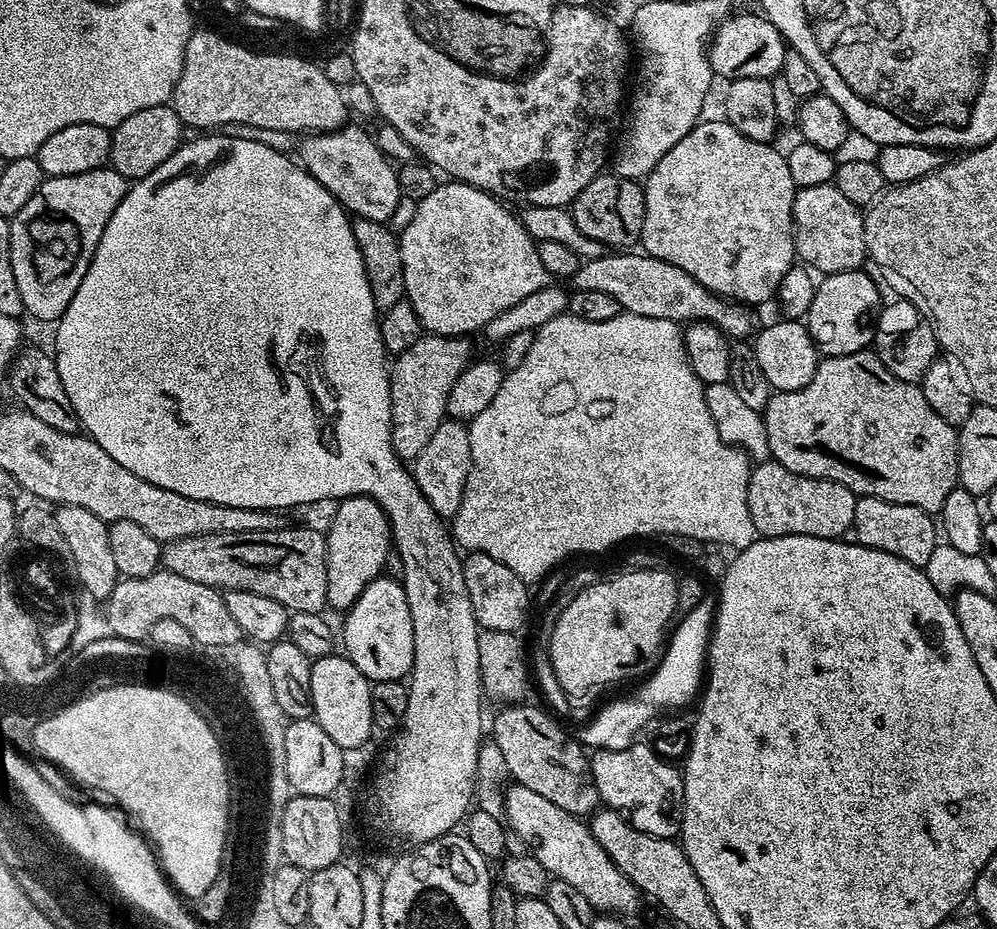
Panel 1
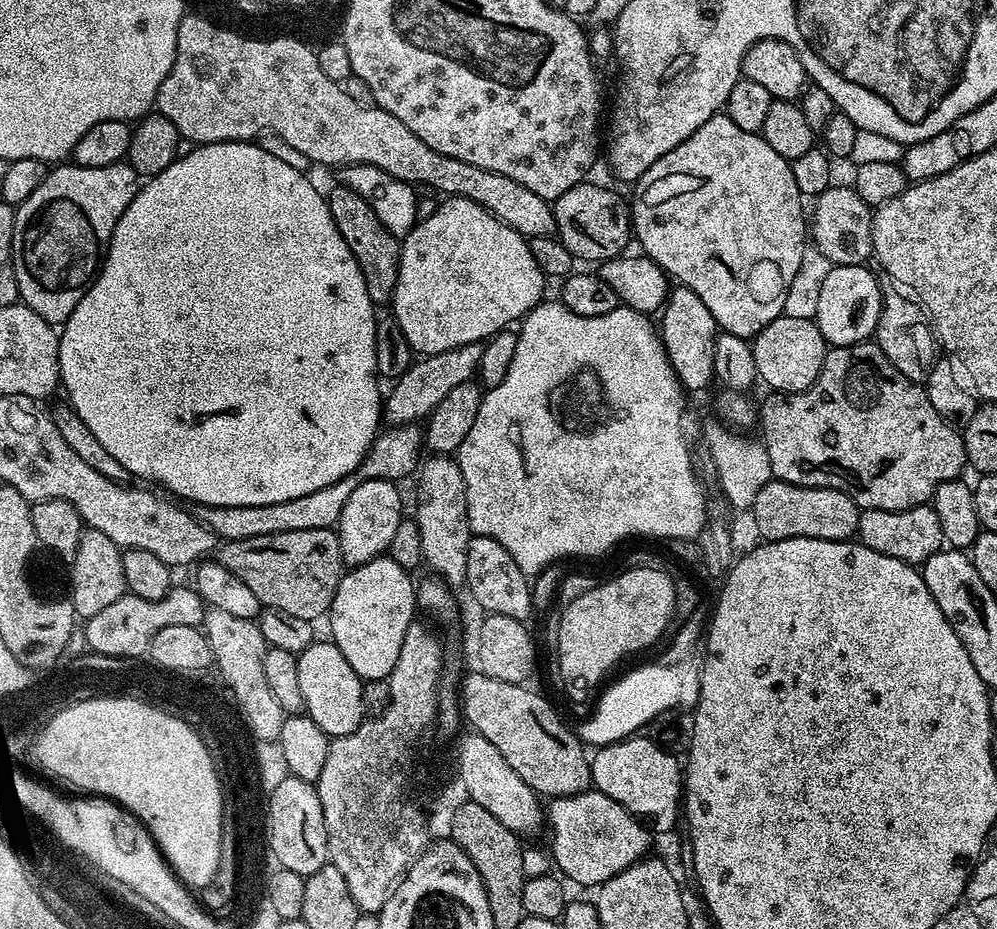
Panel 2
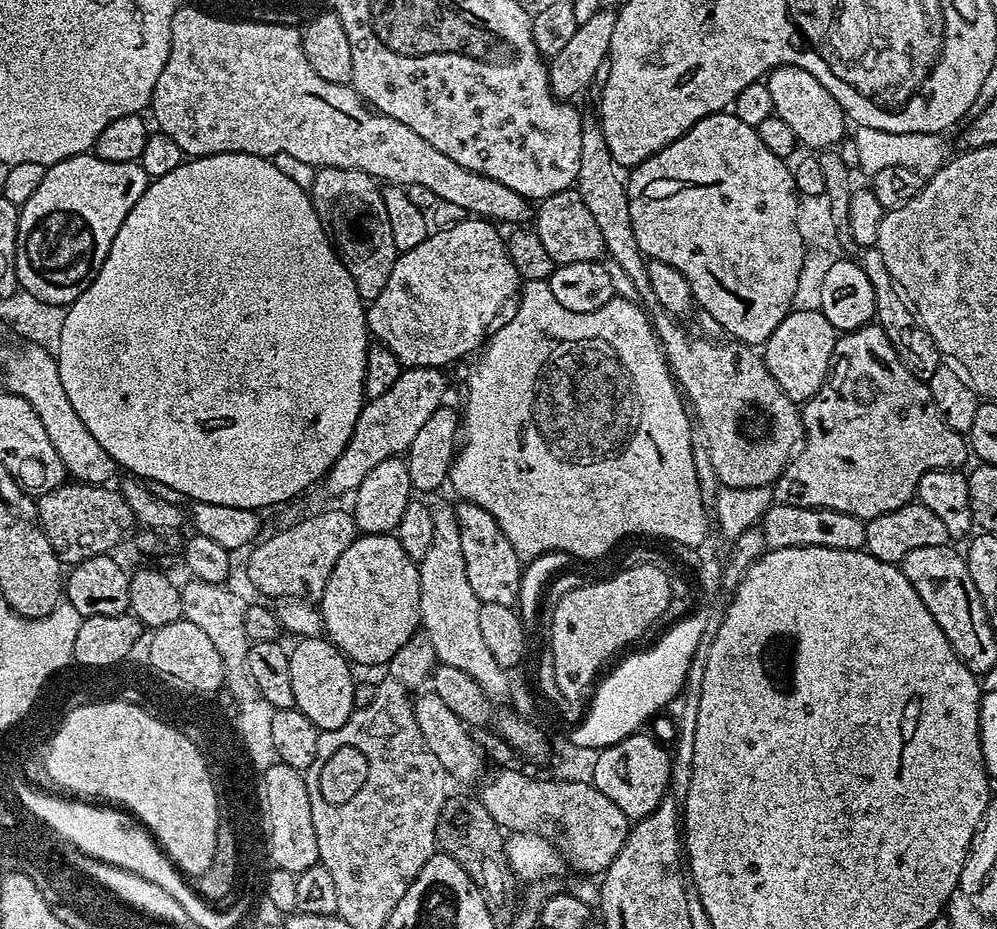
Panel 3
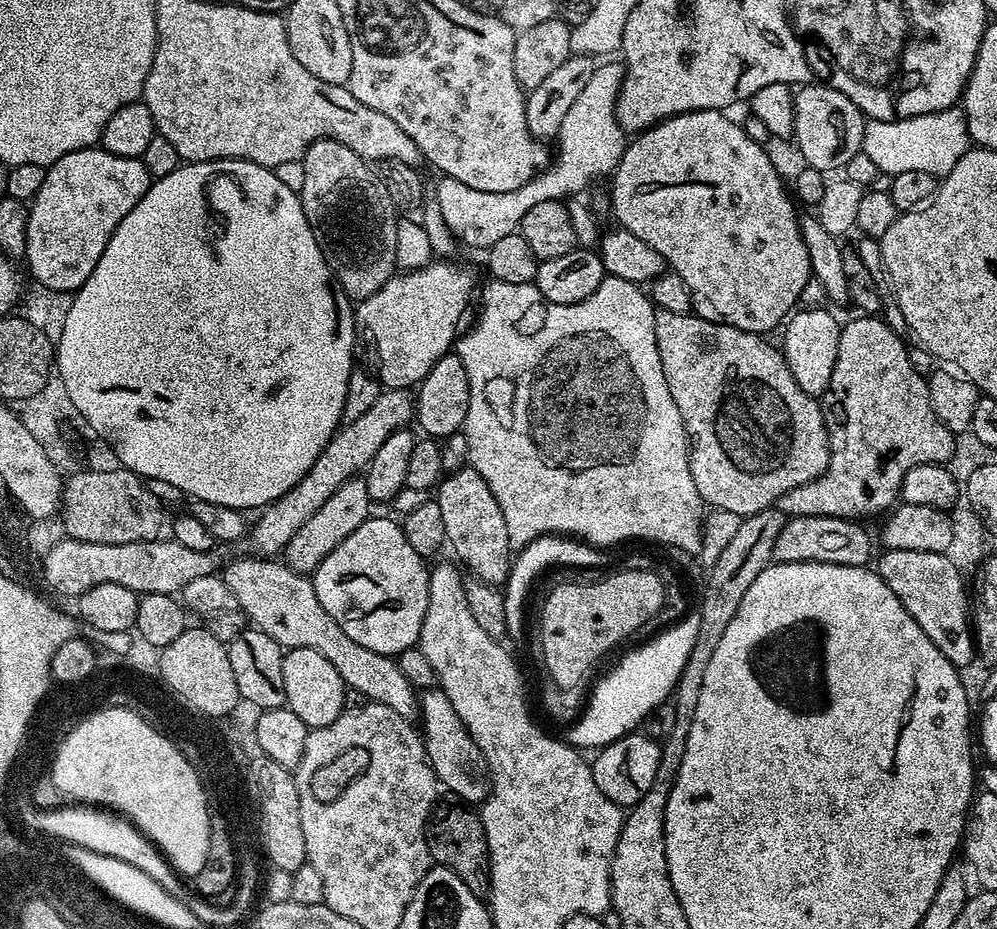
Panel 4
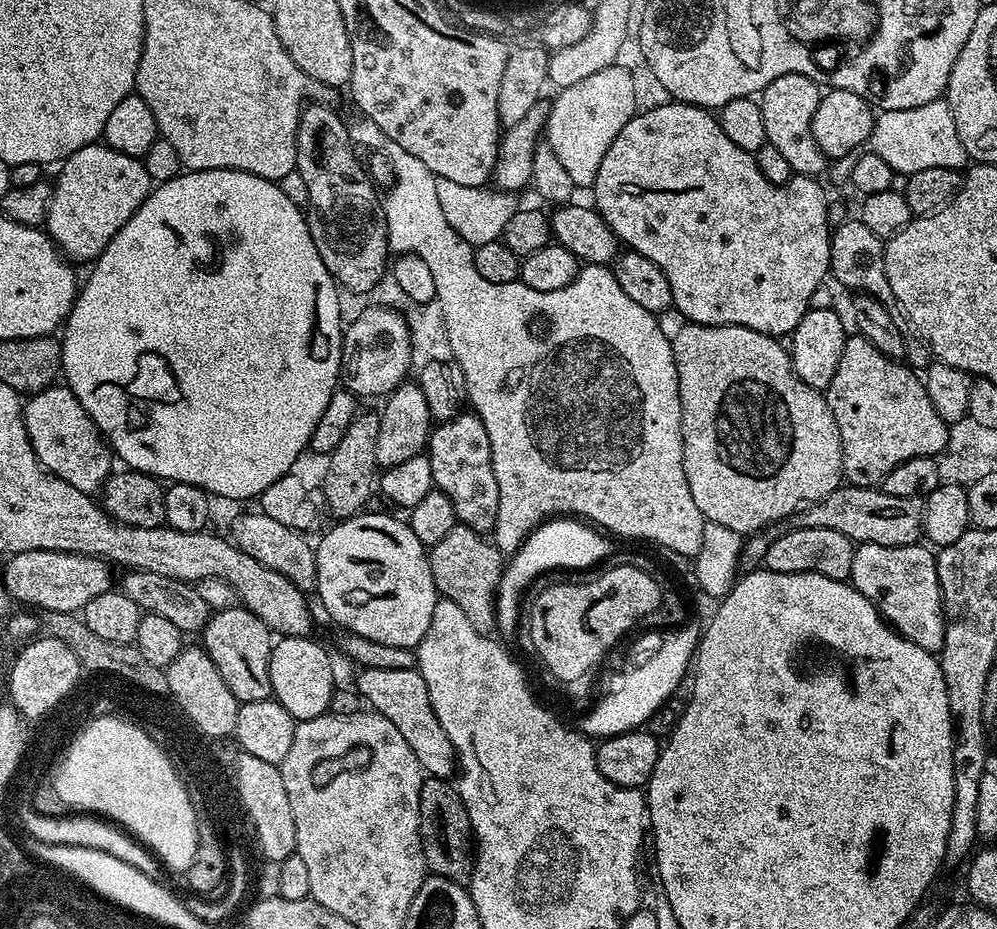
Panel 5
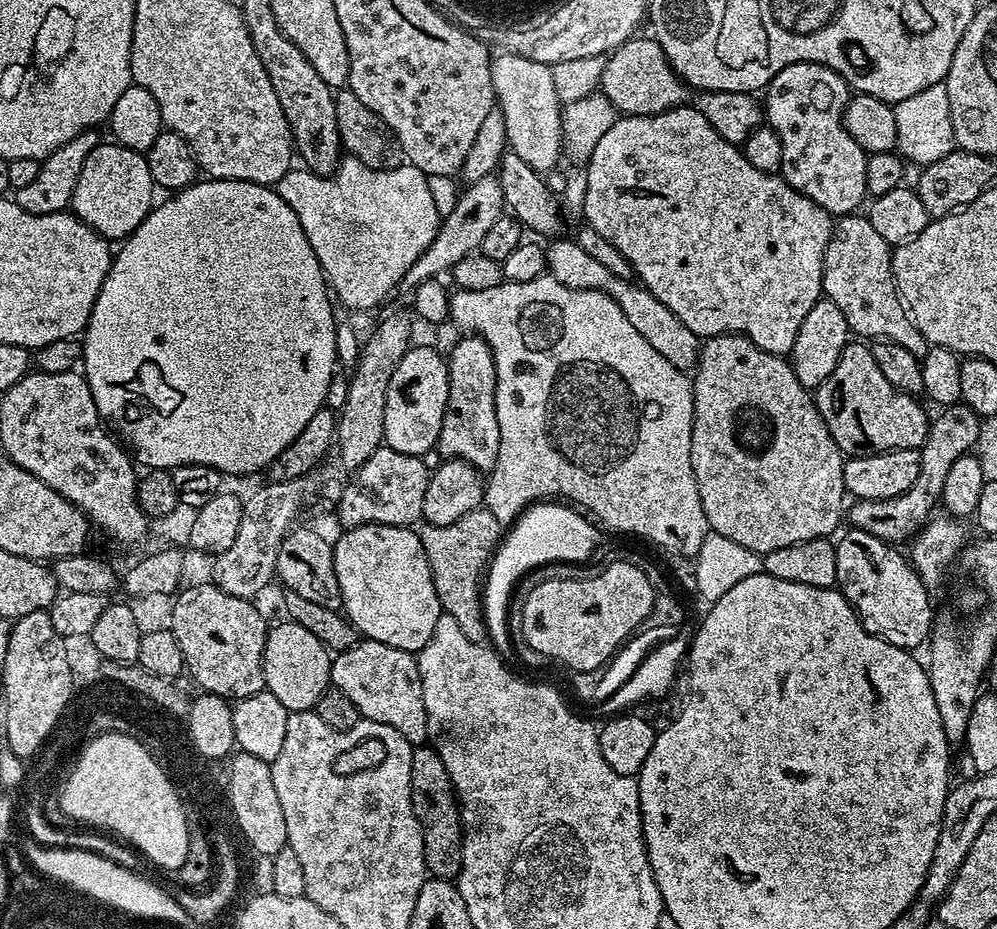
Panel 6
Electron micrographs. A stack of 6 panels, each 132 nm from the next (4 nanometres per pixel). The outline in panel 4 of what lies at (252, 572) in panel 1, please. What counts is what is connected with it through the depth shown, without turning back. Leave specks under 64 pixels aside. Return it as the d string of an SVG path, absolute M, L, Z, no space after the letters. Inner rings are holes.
M353 478L342 482L342 486L334 490L334 494L330 494L330 502L326 502L322 510L314 510L314 514L306 518L298 534L290 538L290 542L284 547L282 553L283 563L298 573L315 572L316 567L326 558L326 554L330 554L330 550L346 542L346 538L350 538L350 534L354 534L354 530L358 530L362 522L370 519L370 513L373 511L371 508L374 508L374 502L366 490L366 482L363 478Z

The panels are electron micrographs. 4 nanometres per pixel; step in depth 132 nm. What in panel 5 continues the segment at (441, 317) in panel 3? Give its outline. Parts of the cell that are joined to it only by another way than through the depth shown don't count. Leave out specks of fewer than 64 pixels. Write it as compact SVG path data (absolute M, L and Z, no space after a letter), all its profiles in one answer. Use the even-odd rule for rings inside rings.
M365 307L361 315L343 329L343 333L340 380L353 396L387 398L398 385L409 379L408 371L412 372L414 368L411 338L405 317L395 307Z

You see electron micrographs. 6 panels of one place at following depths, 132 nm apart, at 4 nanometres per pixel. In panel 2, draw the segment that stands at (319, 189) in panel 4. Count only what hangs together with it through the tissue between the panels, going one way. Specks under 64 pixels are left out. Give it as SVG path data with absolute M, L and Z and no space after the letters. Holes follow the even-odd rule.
M341 186L326 196L328 209L338 226L338 234L346 238L346 246L354 254L358 266L362 270L362 278L366 278L366 294L370 294L372 303L377 306L387 305L394 294L394 286L398 282L398 266L400 265L401 241L378 222L378 214L370 210L370 202L362 198L353 188Z

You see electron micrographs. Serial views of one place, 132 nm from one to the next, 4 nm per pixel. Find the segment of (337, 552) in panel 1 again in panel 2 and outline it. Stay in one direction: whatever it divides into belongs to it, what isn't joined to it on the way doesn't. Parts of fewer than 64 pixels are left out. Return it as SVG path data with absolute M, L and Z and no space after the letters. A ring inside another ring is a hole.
M367 480L346 498L346 506L340 511L340 549L345 565L365 564L387 553L394 533L401 520L405 519L404 500L395 483L390 480Z

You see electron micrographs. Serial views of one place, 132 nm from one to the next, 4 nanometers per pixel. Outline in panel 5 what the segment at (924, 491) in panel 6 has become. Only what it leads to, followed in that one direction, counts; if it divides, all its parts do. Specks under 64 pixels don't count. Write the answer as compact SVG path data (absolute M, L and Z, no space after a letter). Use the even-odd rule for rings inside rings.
M841 486L816 504L800 509L791 517L793 528L821 528L838 530L846 534L856 544L873 544L874 546L910 546L921 539L924 531L924 500L919 496L898 498L886 494L879 487L854 488Z

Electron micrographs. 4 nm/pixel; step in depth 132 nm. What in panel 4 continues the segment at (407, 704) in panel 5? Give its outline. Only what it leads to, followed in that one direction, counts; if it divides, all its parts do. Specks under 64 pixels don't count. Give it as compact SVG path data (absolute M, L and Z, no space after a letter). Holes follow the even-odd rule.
M439 686L421 691L418 696L418 724L422 729L424 749L441 789L449 788L457 801L468 806L479 806L490 795L492 778L488 775L488 763L478 750L478 742L466 730L454 702L446 698Z

